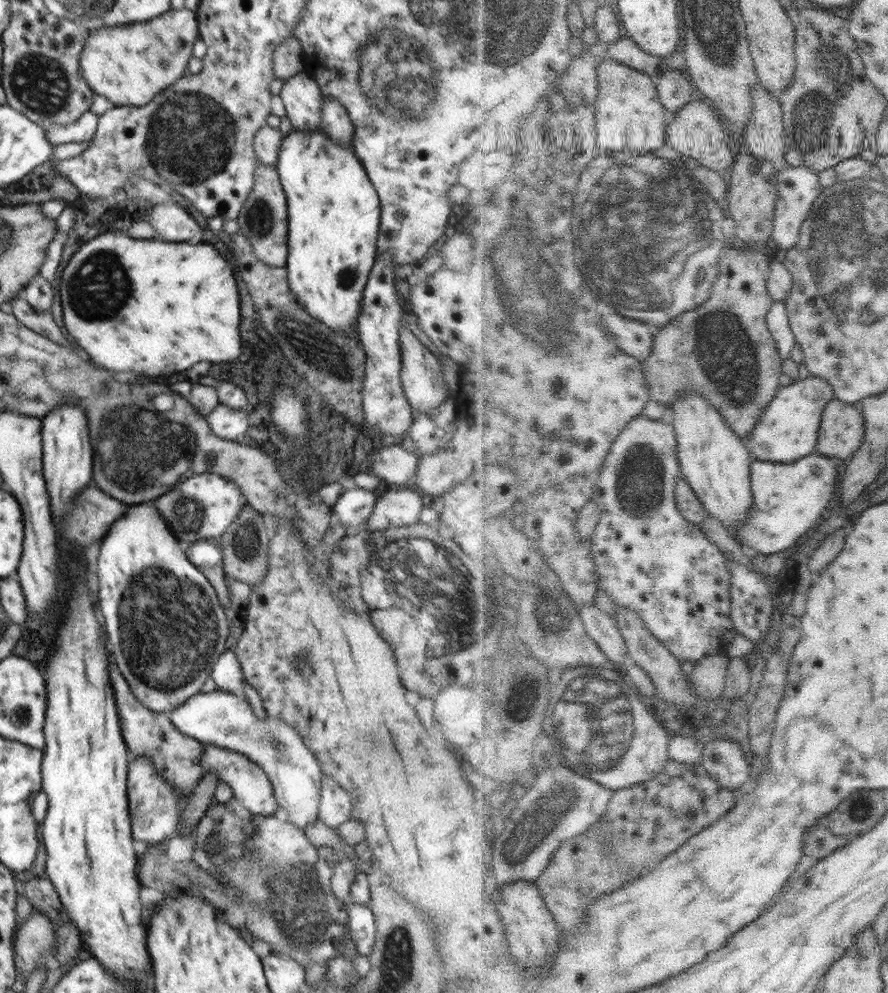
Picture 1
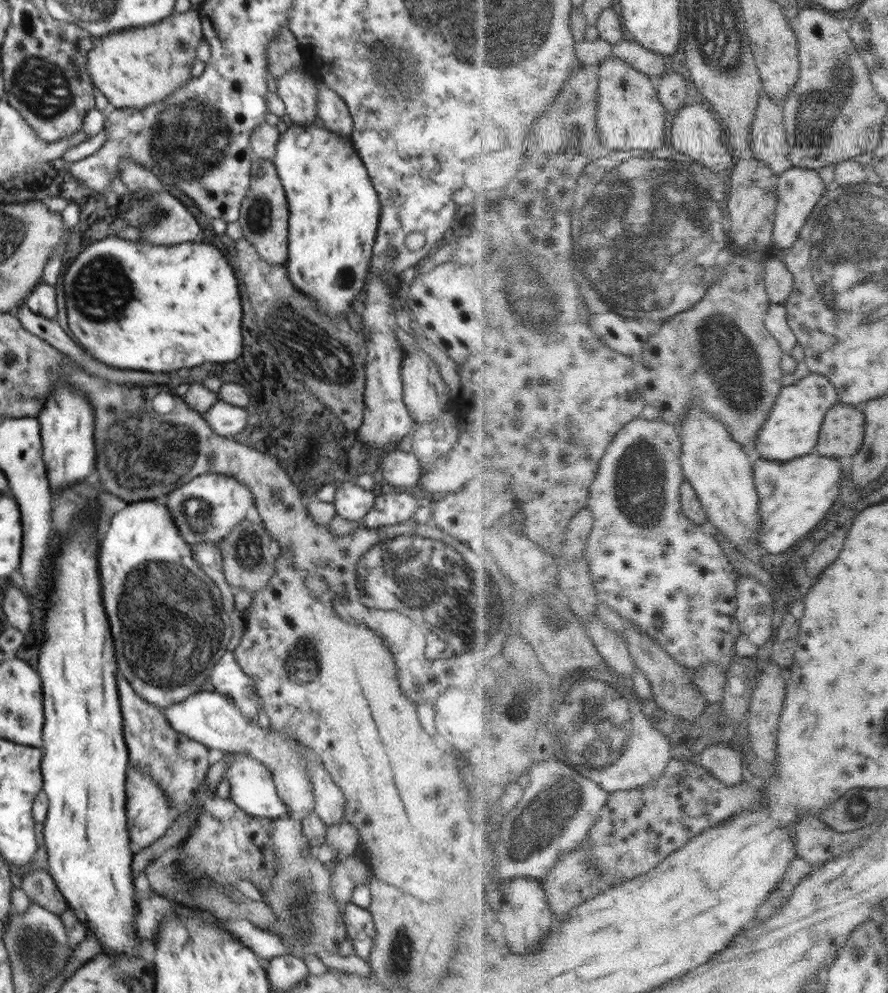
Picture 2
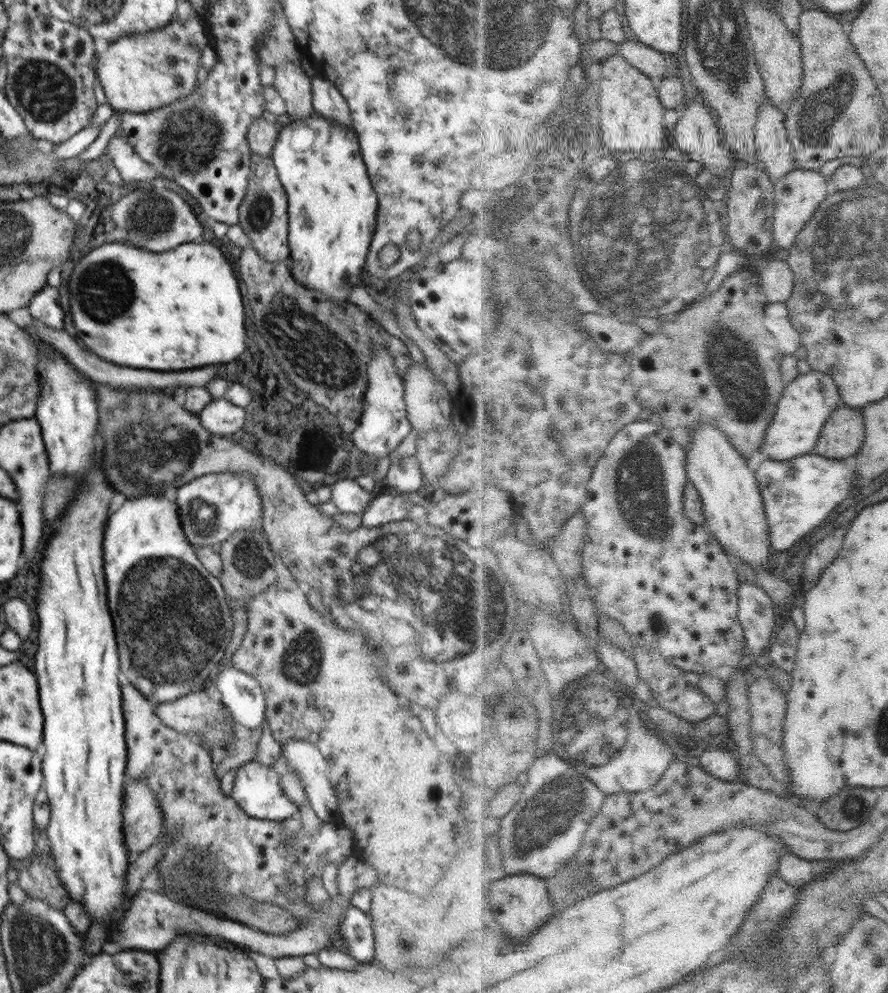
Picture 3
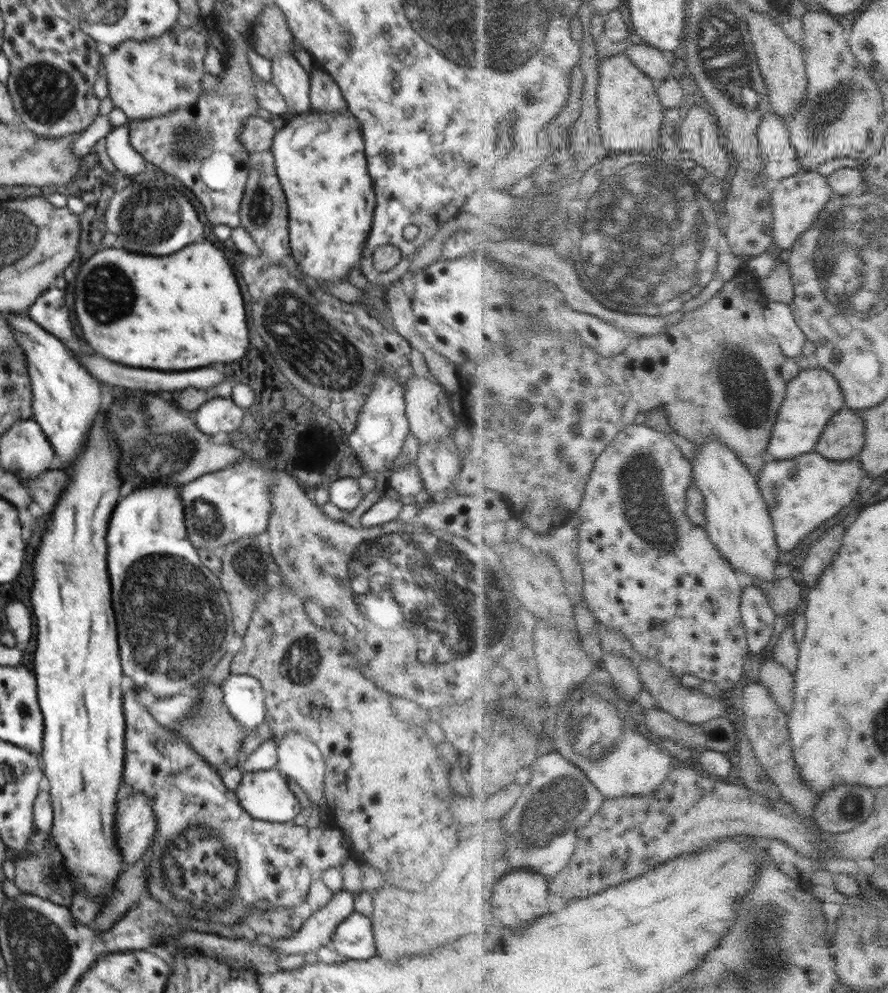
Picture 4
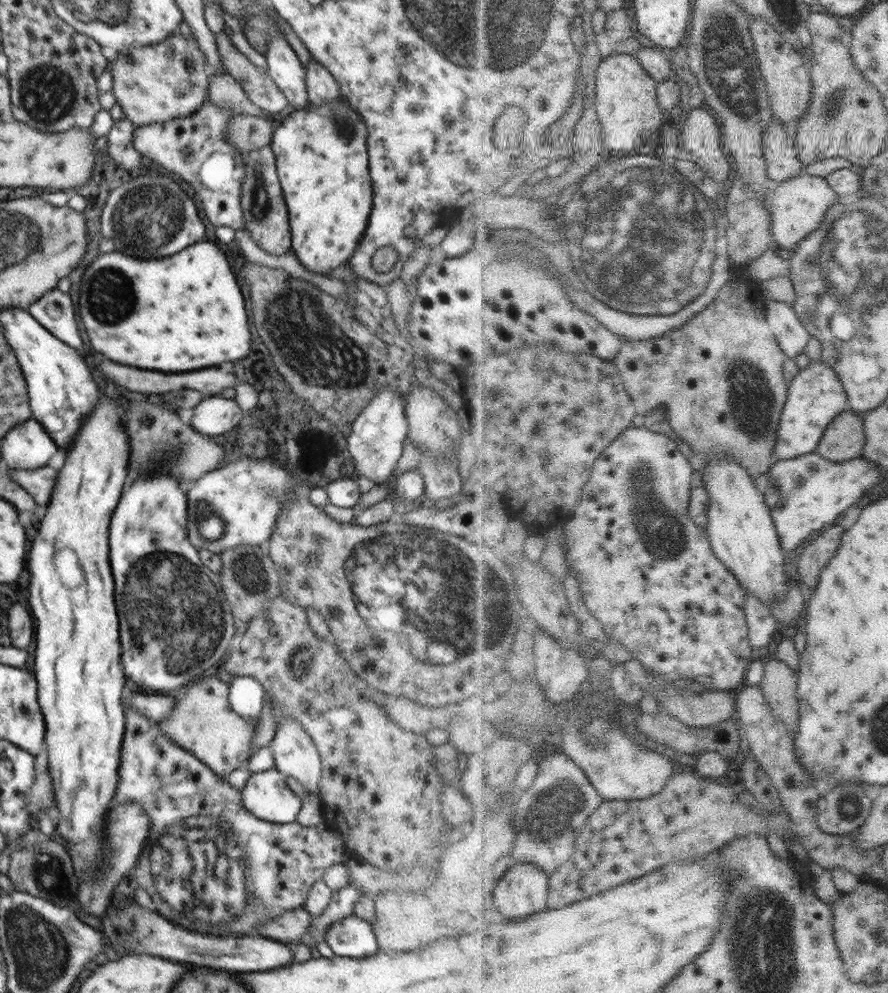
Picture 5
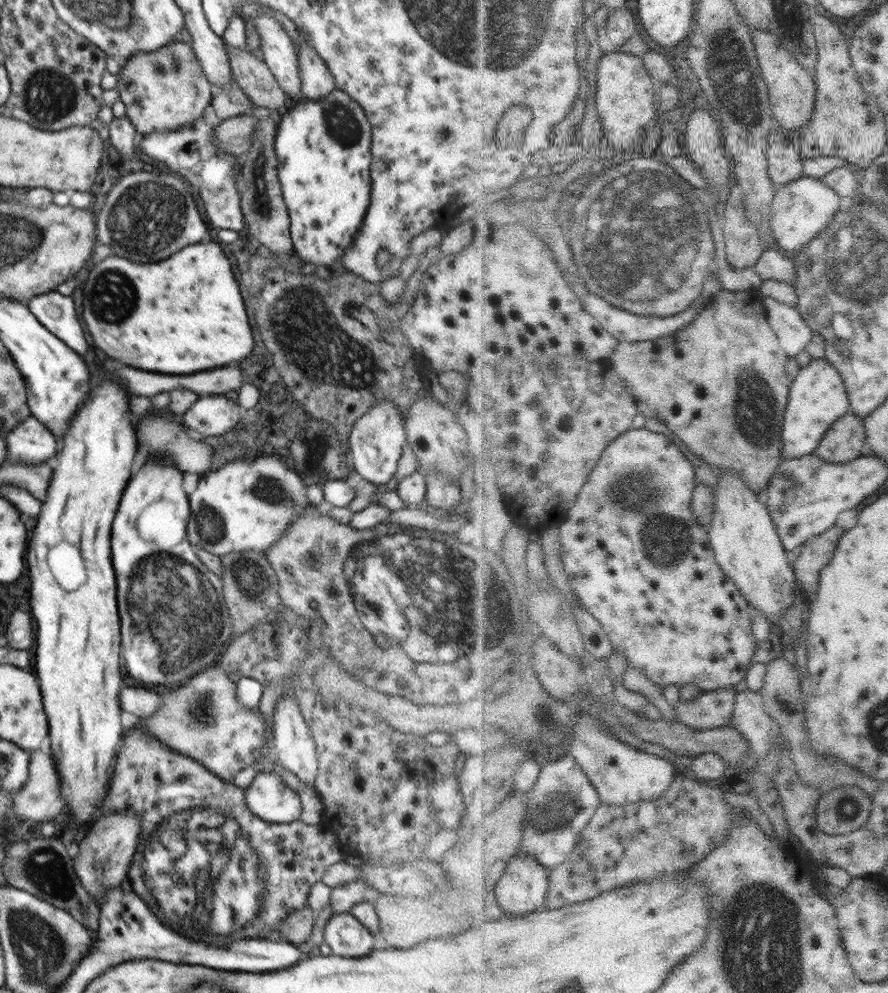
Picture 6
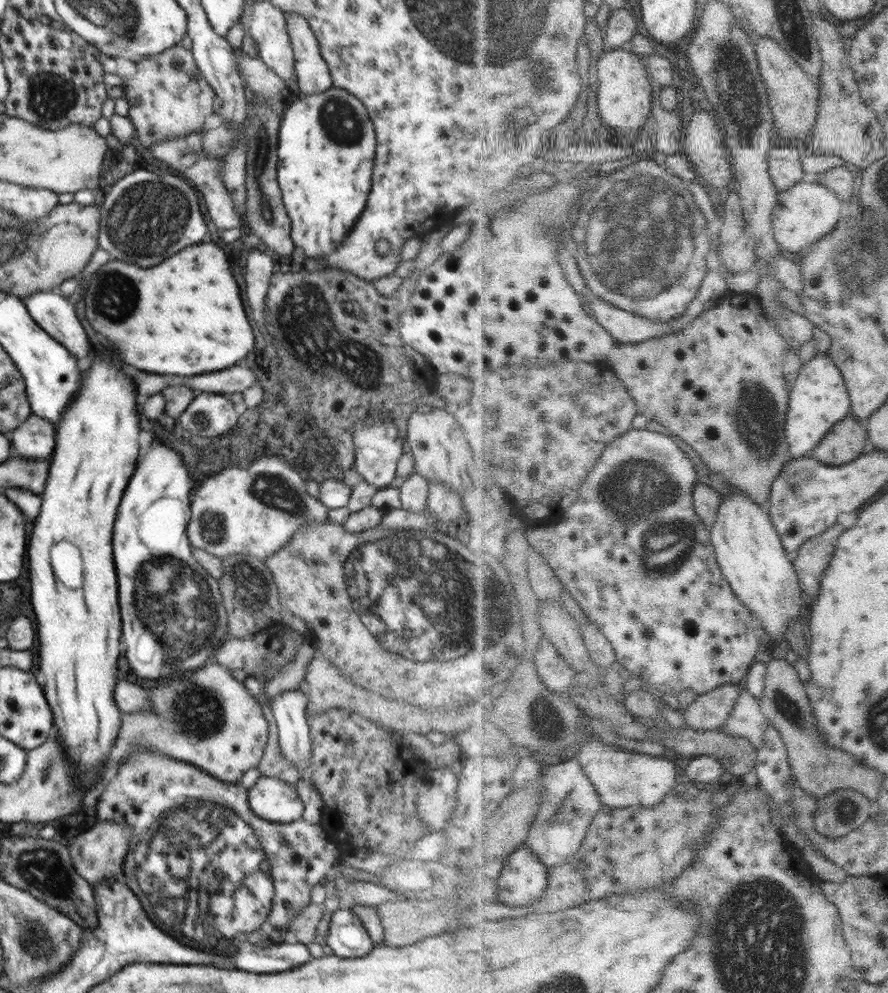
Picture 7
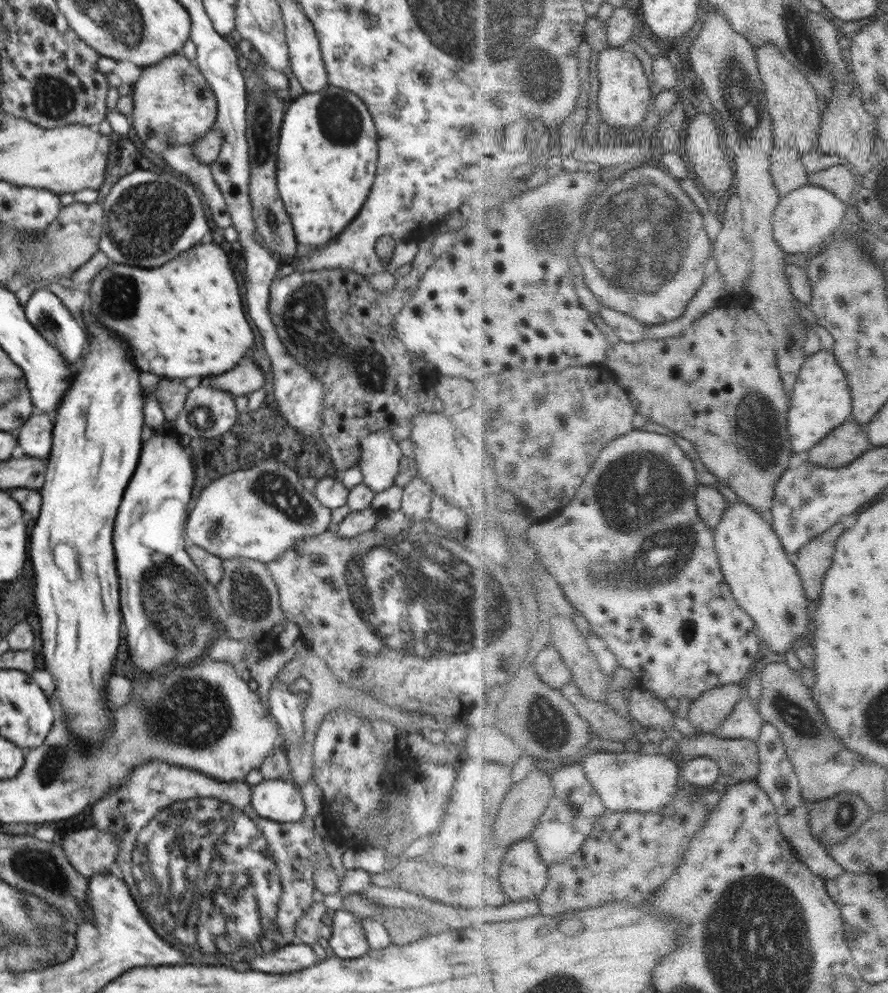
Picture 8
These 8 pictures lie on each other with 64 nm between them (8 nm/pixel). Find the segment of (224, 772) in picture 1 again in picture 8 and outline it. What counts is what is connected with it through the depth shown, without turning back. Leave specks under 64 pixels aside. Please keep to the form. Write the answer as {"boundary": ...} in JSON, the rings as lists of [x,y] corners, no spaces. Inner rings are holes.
{"boundary":[[[263,779],[251,789],[251,805],[261,817],[281,823],[298,822],[303,817],[305,802],[294,782]]]}

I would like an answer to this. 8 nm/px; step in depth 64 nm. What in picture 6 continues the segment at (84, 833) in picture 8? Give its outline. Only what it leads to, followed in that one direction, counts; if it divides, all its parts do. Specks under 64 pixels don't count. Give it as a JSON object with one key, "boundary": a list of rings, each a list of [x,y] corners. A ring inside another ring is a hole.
{"boundary":[[[103,814],[84,836],[75,840],[78,855],[73,858],[73,867],[84,888],[90,893],[95,903],[100,906],[108,889],[126,884],[130,866],[137,864],[136,846],[140,838],[139,814]]]}

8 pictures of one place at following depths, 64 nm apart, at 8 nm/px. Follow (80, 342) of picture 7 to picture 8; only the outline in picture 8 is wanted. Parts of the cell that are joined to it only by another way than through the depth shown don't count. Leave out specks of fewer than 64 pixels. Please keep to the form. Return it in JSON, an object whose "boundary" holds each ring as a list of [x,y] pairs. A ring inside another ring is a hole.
{"boundary":[[[38,289],[23,307],[28,322],[31,322],[32,326],[35,326],[36,330],[59,350],[69,364],[75,363],[78,358],[86,354],[89,341],[85,329],[78,325],[70,311],[50,289]]]}

